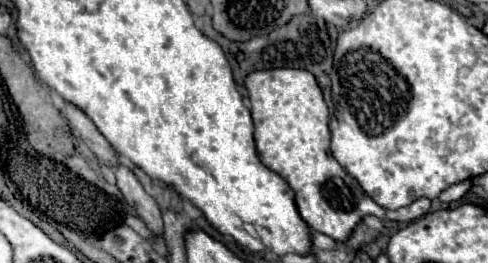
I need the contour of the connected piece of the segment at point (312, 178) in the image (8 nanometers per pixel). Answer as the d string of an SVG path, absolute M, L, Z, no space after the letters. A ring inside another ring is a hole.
M272 68L256 70L246 76L244 86L250 98L250 112L256 126L256 150L264 166L280 174L296 194L296 208L302 220L316 232L322 232L338 242L344 242L352 228L368 214L380 220L412 222L430 210L428 198L418 198L400 210L386 210L378 206L360 184L344 172L330 152L328 106L316 78L300 68Z

